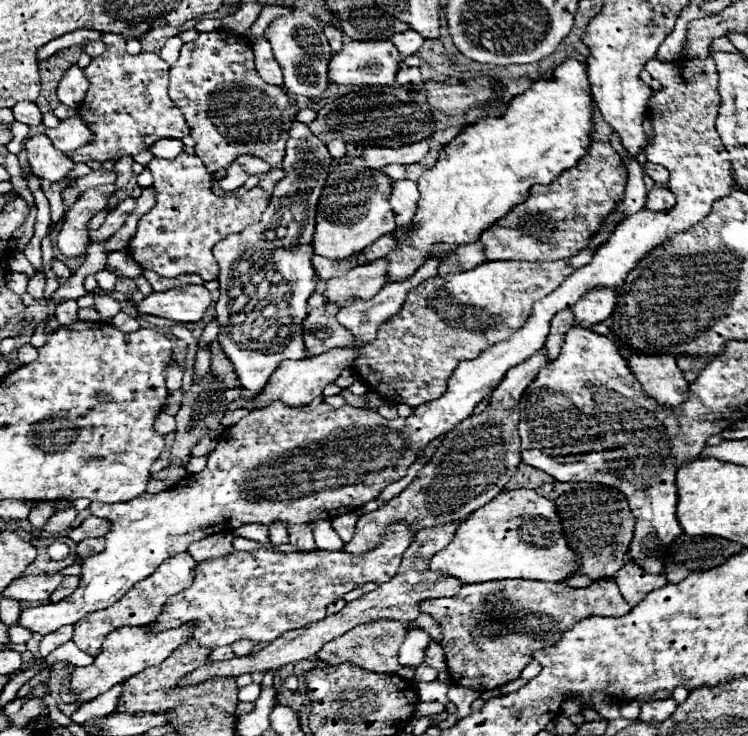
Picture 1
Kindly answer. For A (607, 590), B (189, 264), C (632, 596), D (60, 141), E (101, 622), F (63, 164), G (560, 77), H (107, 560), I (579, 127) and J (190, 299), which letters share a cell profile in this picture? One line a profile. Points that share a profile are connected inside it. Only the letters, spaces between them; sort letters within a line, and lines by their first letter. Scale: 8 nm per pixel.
A
B
C
D
E
F
G I
H
J

